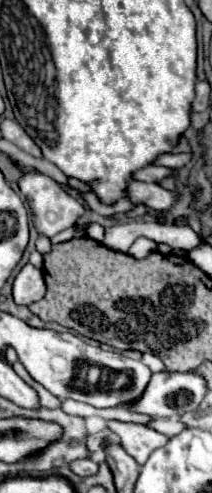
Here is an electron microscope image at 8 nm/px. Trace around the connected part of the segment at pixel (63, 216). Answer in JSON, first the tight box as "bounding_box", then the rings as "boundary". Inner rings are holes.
{"bounding_box":[19,171,83,237],"boundary":[[[27,171],[19,179],[19,189],[31,207],[35,229],[47,237],[75,225],[83,215],[83,205],[49,175]]]}

